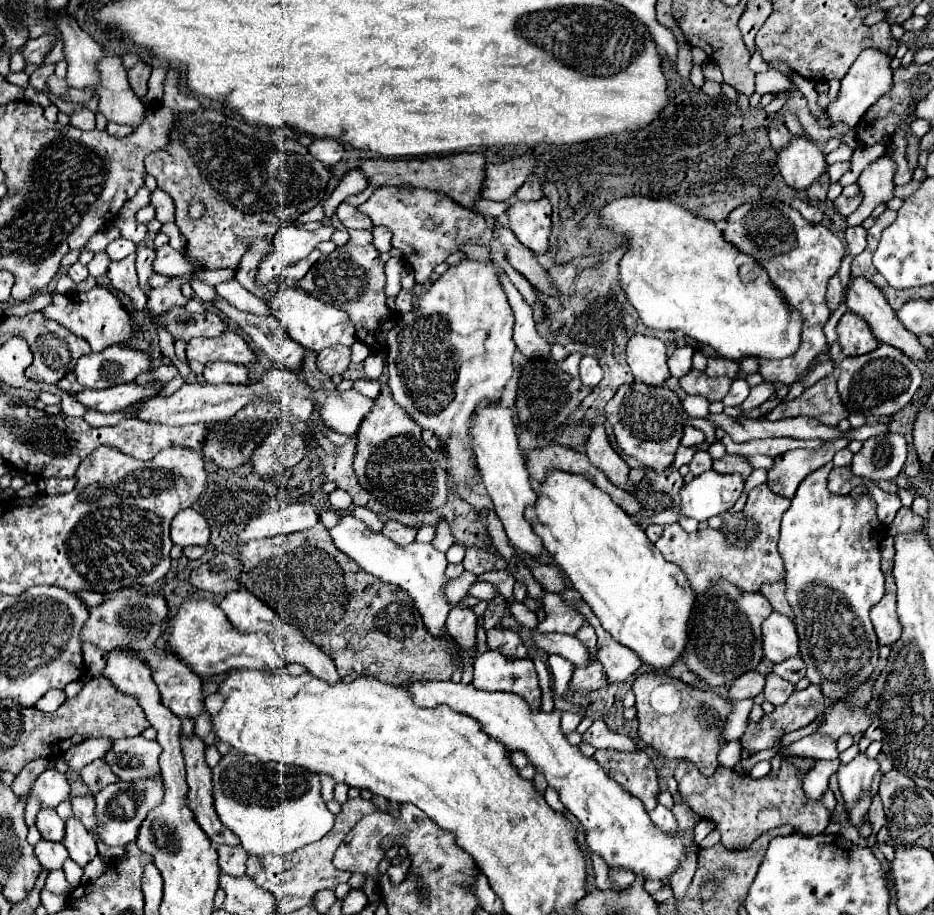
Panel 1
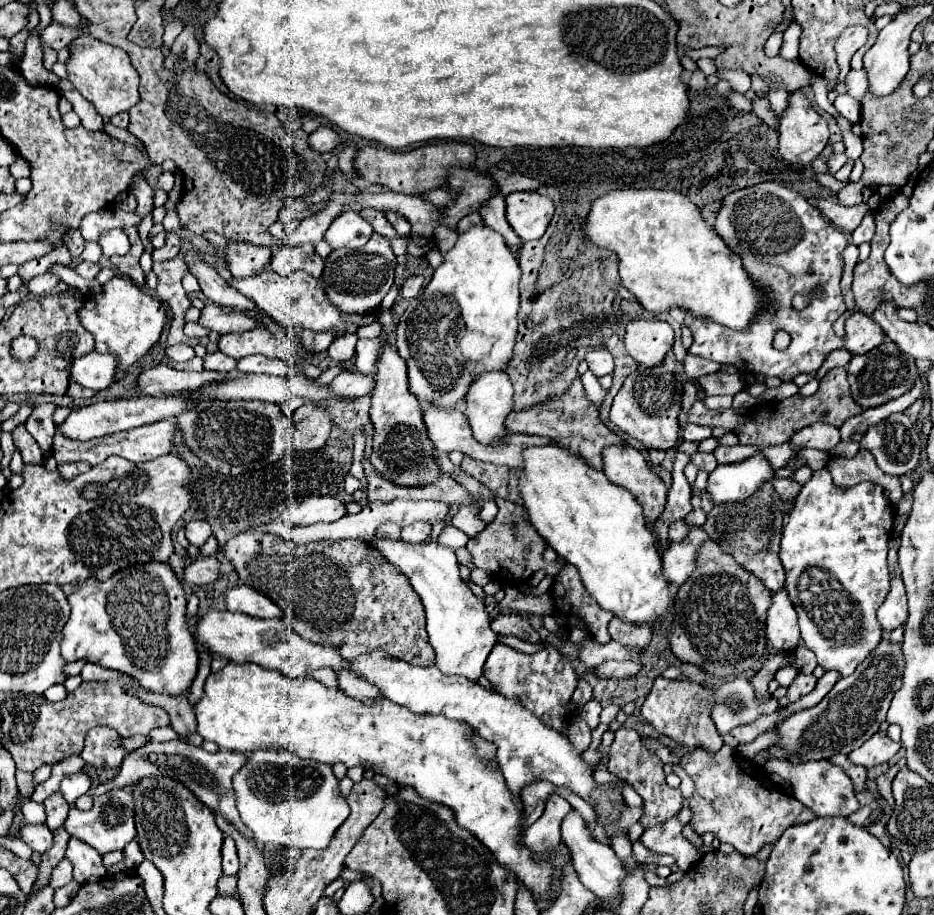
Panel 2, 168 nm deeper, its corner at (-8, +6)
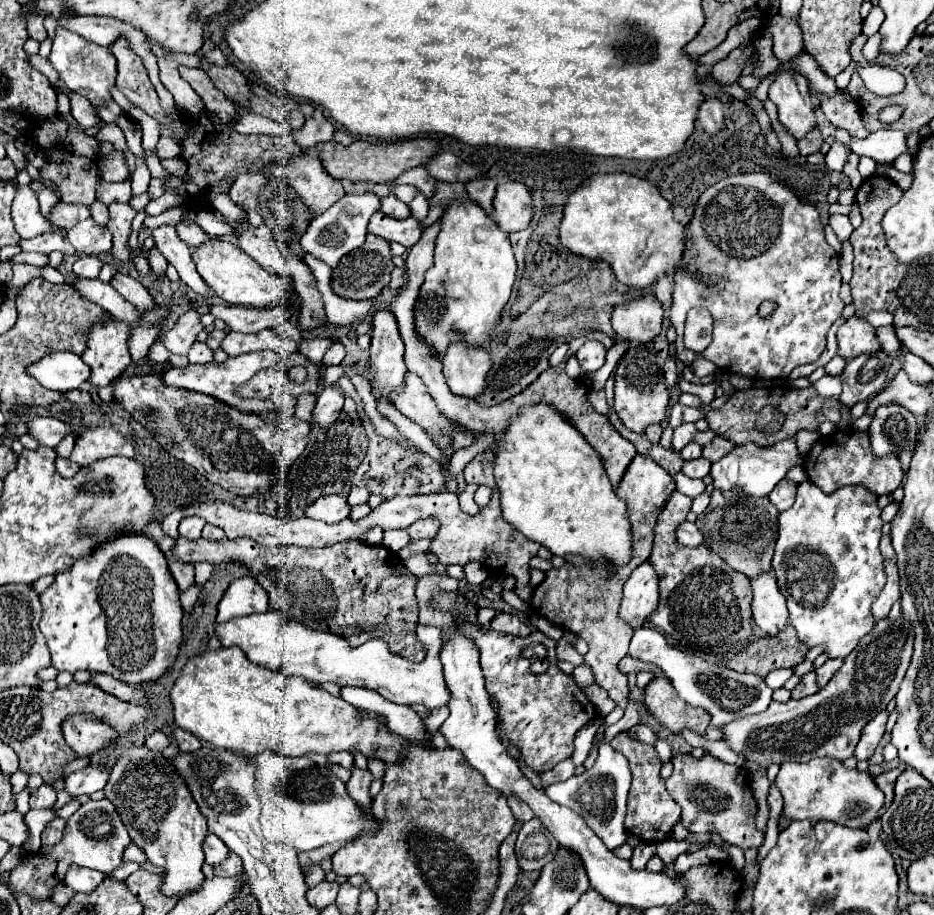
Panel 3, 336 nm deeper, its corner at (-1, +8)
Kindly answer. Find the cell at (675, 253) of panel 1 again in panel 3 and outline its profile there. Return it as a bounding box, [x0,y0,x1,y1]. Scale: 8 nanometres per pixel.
[559,174,685,290]

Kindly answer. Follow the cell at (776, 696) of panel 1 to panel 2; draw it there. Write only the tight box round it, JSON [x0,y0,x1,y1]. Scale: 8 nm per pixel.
[788,674,818,702]

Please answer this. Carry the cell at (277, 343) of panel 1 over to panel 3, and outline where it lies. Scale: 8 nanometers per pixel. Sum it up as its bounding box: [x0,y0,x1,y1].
[151,226,215,298]

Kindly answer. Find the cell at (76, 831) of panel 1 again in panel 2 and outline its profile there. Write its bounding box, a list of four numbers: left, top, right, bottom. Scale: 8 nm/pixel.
[66,838,106,884]

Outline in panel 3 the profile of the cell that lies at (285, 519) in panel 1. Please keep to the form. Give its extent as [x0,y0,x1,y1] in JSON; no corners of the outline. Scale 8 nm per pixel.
[305,496,349,524]

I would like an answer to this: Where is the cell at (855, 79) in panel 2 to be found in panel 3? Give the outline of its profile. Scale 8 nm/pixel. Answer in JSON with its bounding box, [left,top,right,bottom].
[863,34,881,62]

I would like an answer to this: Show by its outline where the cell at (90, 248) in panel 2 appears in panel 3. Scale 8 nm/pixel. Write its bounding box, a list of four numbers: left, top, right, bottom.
[11,186,57,238]

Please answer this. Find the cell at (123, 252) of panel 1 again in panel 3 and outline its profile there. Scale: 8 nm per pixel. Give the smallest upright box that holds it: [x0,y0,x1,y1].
[69,220,111,254]

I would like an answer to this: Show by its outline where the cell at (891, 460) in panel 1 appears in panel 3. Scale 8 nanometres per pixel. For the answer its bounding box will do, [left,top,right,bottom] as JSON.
[867,404,917,458]

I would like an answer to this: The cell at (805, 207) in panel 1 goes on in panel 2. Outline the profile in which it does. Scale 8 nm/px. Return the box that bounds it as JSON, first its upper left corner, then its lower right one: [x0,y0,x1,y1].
[812,200,870,234]

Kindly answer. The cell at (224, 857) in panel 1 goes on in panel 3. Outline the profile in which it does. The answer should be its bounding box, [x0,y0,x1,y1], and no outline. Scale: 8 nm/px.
[203,834,229,866]

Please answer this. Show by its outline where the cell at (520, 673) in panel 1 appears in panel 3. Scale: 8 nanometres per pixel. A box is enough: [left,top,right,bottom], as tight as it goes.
[463,624,597,770]

